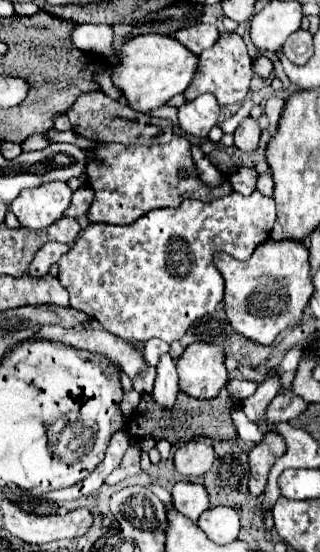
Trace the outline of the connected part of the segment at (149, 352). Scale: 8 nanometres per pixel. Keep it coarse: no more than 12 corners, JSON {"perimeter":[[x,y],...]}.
{"perimeter":[[152,338],[146,342],[144,354],[148,364],[156,366],[164,352],[166,342]]}

